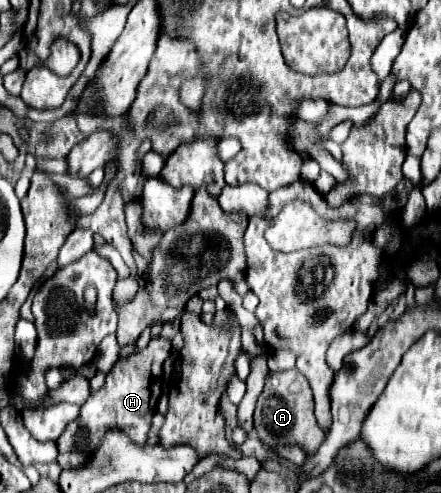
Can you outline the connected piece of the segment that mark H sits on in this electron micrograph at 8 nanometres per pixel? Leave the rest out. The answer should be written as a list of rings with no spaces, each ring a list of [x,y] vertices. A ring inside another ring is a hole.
[[[162,336],[152,338],[150,344],[140,354],[136,354],[134,358],[128,358],[128,360],[118,360],[112,366],[112,370],[106,376],[106,384],[88,396],[88,400],[80,408],[78,418],[74,422],[70,422],[68,428],[64,430],[64,434],[58,438],[58,464],[60,464],[60,468],[84,466],[88,462],[92,450],[80,452],[80,450],[74,450],[74,446],[70,447],[70,444],[72,442],[92,442],[92,448],[94,448],[96,444],[102,442],[102,438],[108,430],[122,430],[138,446],[146,444],[150,420],[152,420],[152,414],[156,410],[158,396],[162,392],[162,388],[160,388],[162,362],[168,358],[170,348],[172,348],[170,340],[166,340]]]

